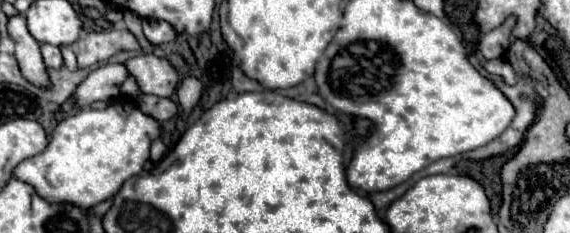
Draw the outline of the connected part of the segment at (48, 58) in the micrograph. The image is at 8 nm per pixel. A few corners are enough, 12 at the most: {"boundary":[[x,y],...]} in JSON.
{"boundary":[[42,44],[42,60],[48,68],[64,64],[58,46]]}

